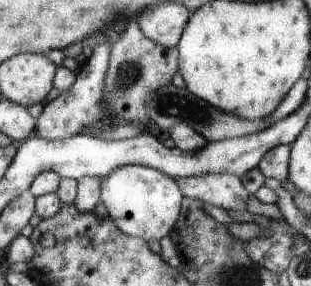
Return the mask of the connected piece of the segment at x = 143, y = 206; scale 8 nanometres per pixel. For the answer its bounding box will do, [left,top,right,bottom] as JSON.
[99,165,183,242]

